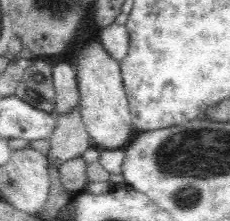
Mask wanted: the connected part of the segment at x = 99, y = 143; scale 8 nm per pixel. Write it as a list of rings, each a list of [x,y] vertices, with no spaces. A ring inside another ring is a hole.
[[[94,38],[76,53],[73,63],[80,94],[79,110],[89,136],[98,149],[118,149],[132,139],[134,131],[131,113],[121,76],[119,61],[109,56],[99,40]]]

